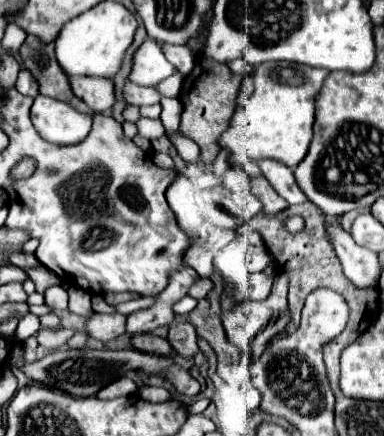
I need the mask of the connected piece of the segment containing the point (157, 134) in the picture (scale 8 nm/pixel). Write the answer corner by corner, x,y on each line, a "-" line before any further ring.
140,117
140,119
138,119
138,133
140,133
142,137
154,141
154,139
160,139
160,137
166,133
166,129
164,129
164,125
162,125
160,119

